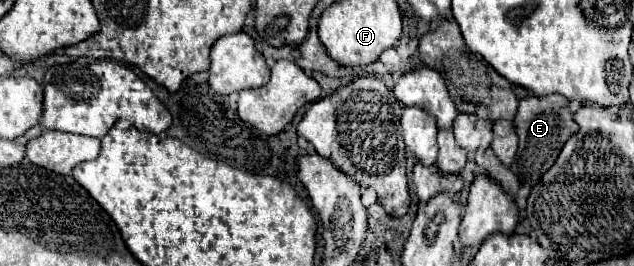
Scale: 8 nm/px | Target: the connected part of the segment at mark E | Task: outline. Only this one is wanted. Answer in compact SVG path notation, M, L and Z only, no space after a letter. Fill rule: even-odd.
M559 95L551 97L525 97L519 101L519 109L515 115L515 131L519 137L519 149L513 165L509 167L525 187L533 187L545 173L547 169L553 167L557 161L565 141L577 133L577 123L573 121L567 99Z

